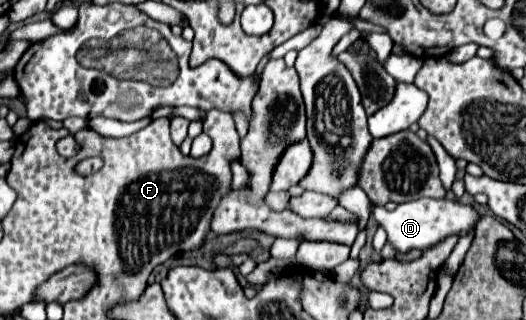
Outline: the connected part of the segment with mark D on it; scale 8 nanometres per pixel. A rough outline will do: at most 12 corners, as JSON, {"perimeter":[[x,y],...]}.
{"perimeter":[[422,197],[371,215],[398,253],[474,231],[482,215],[458,199]]}

